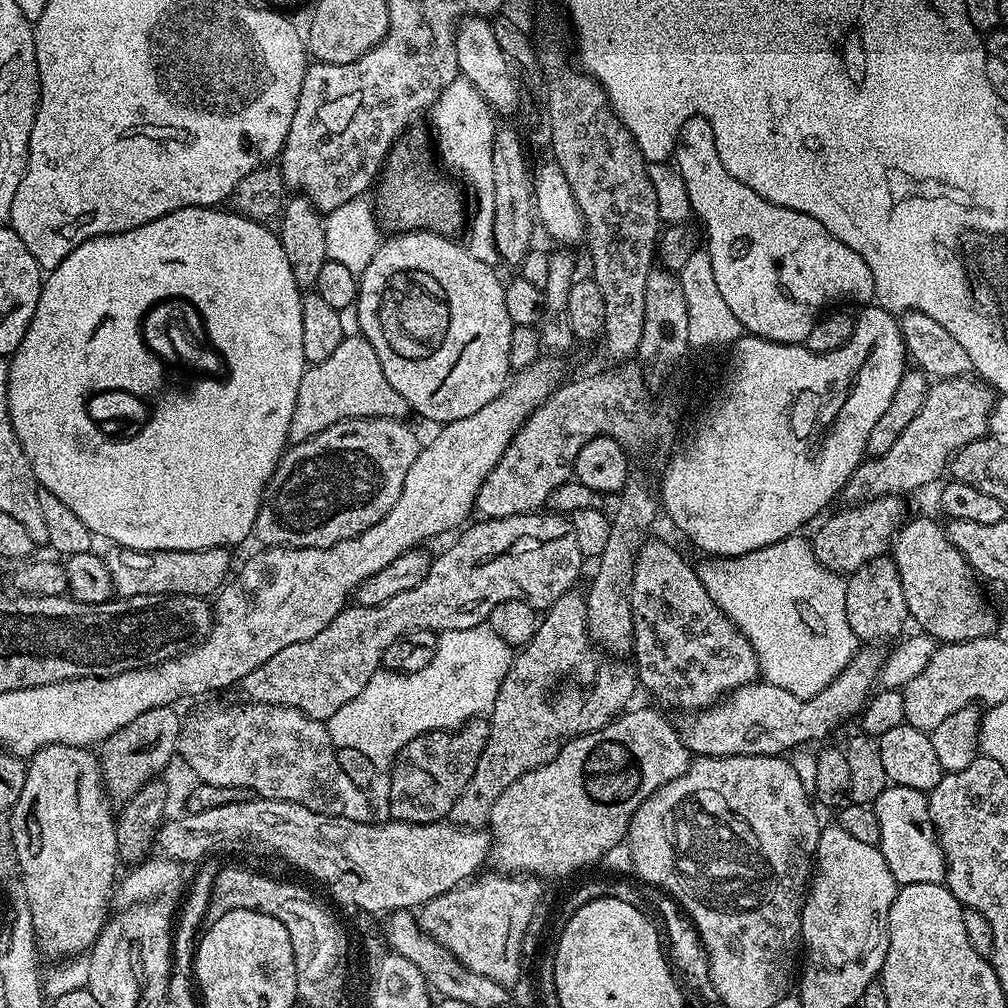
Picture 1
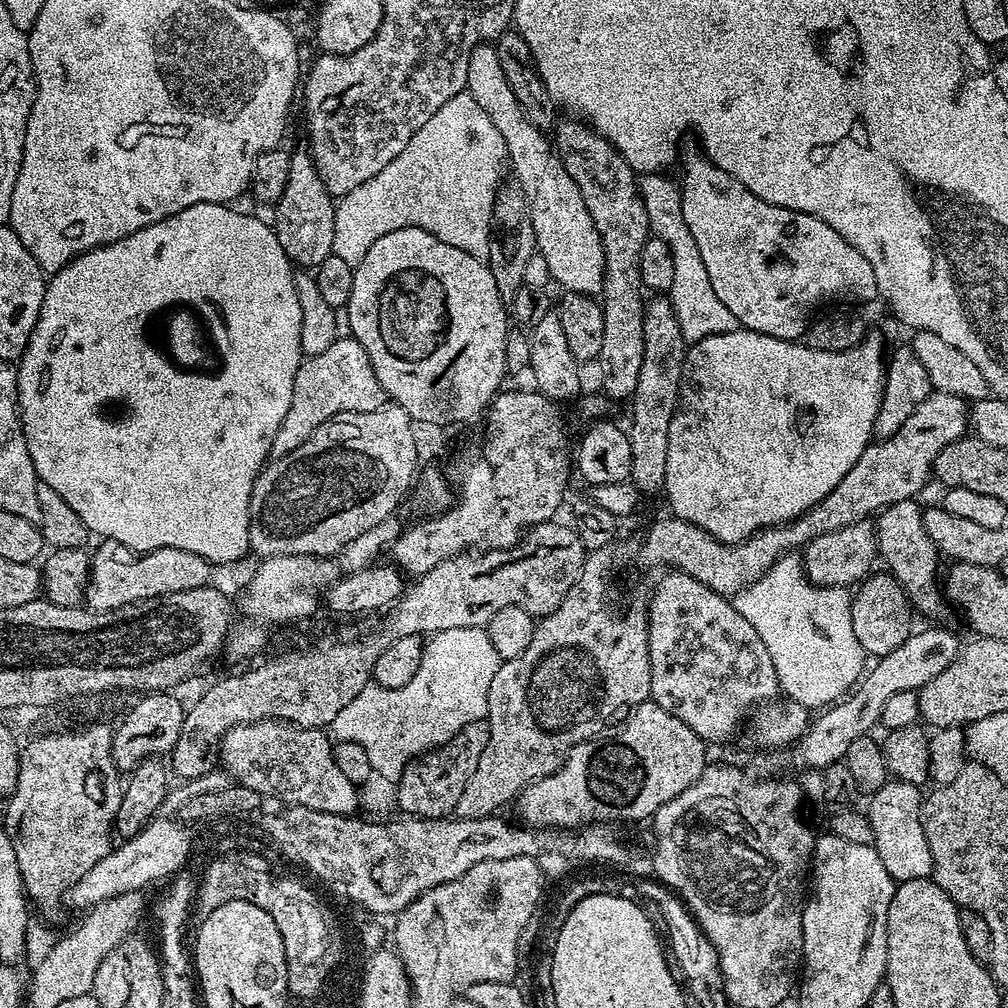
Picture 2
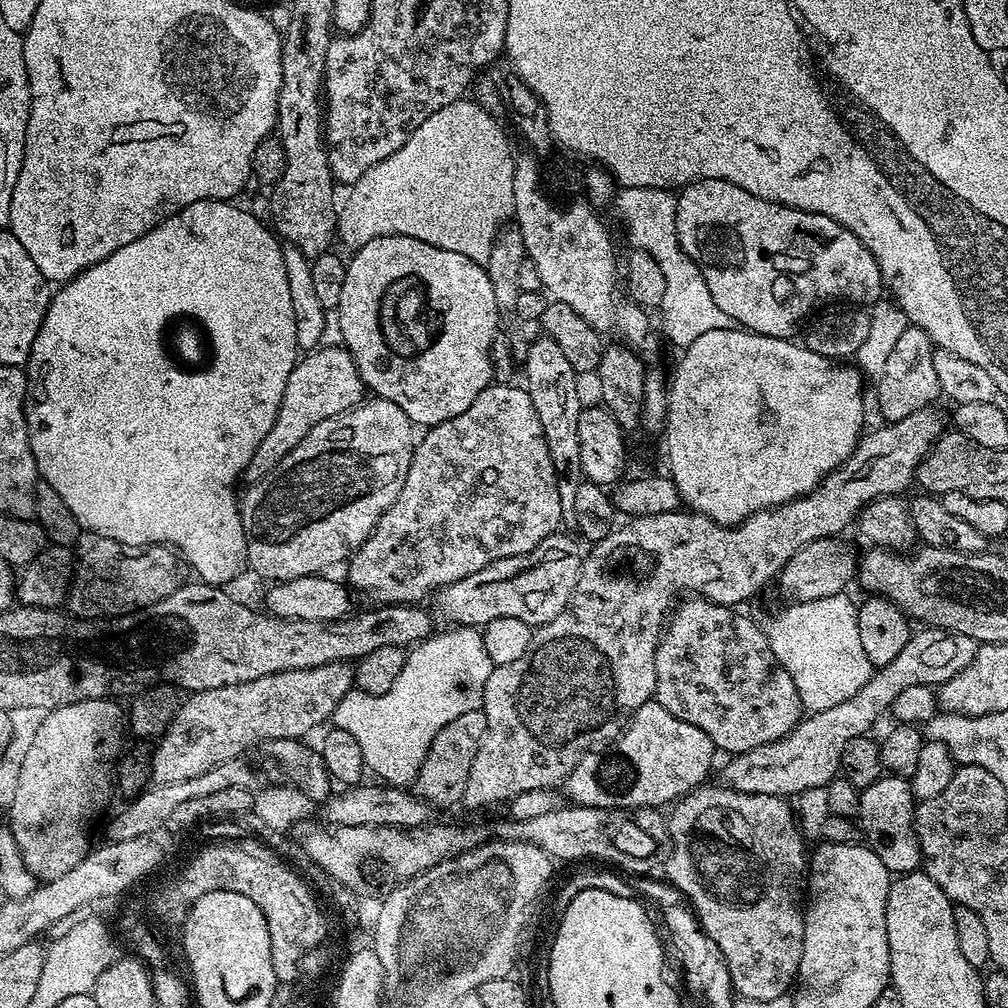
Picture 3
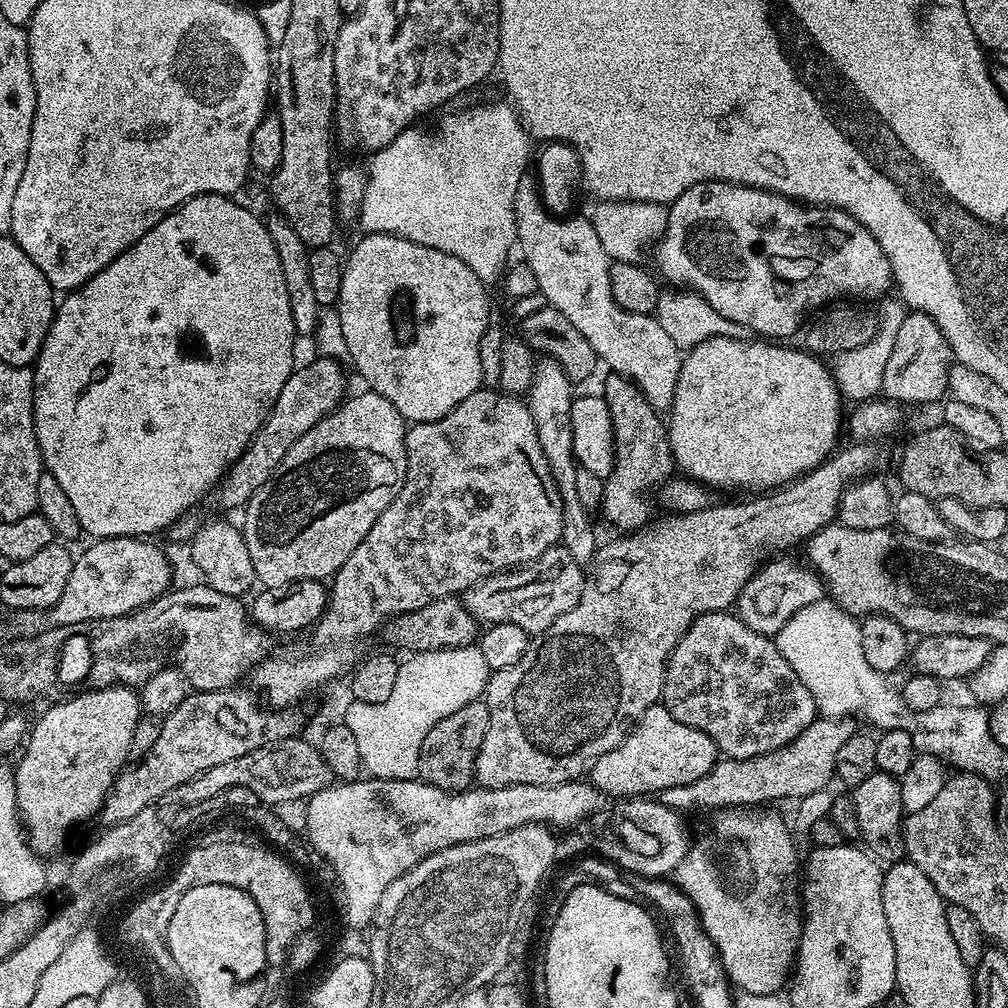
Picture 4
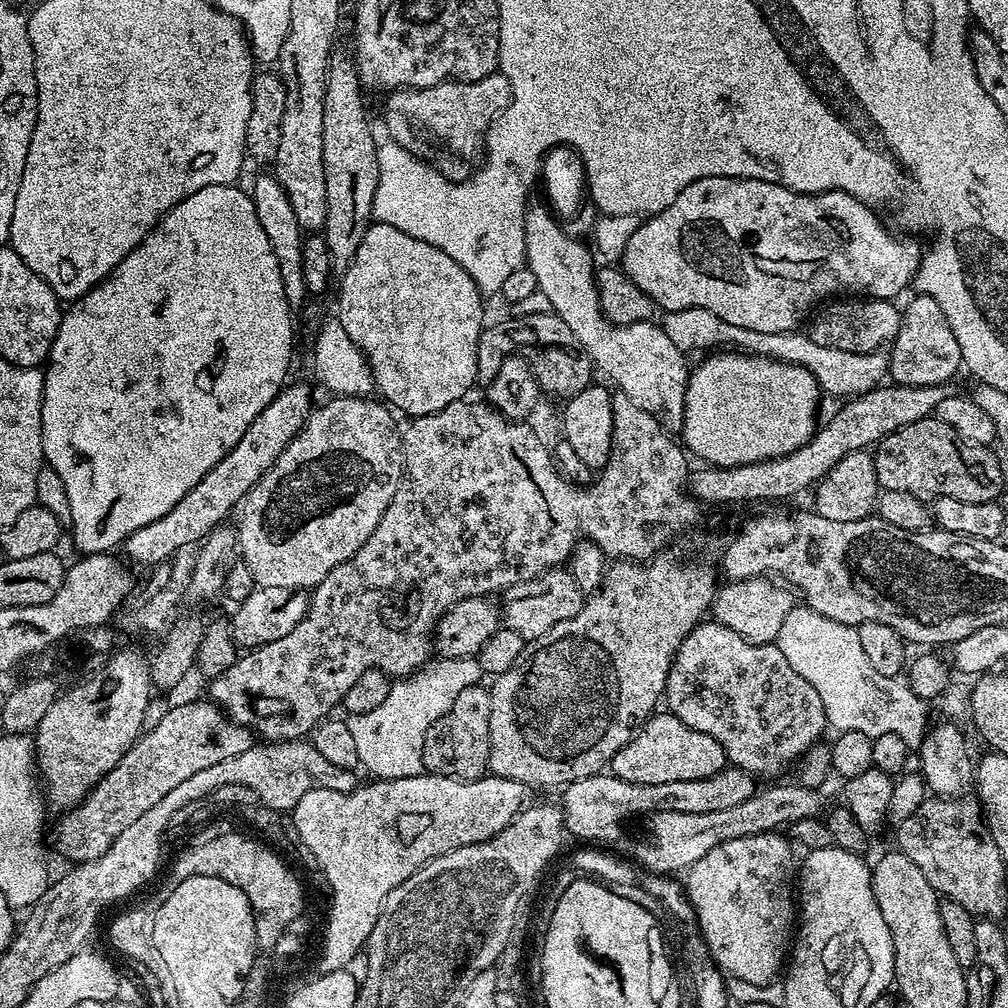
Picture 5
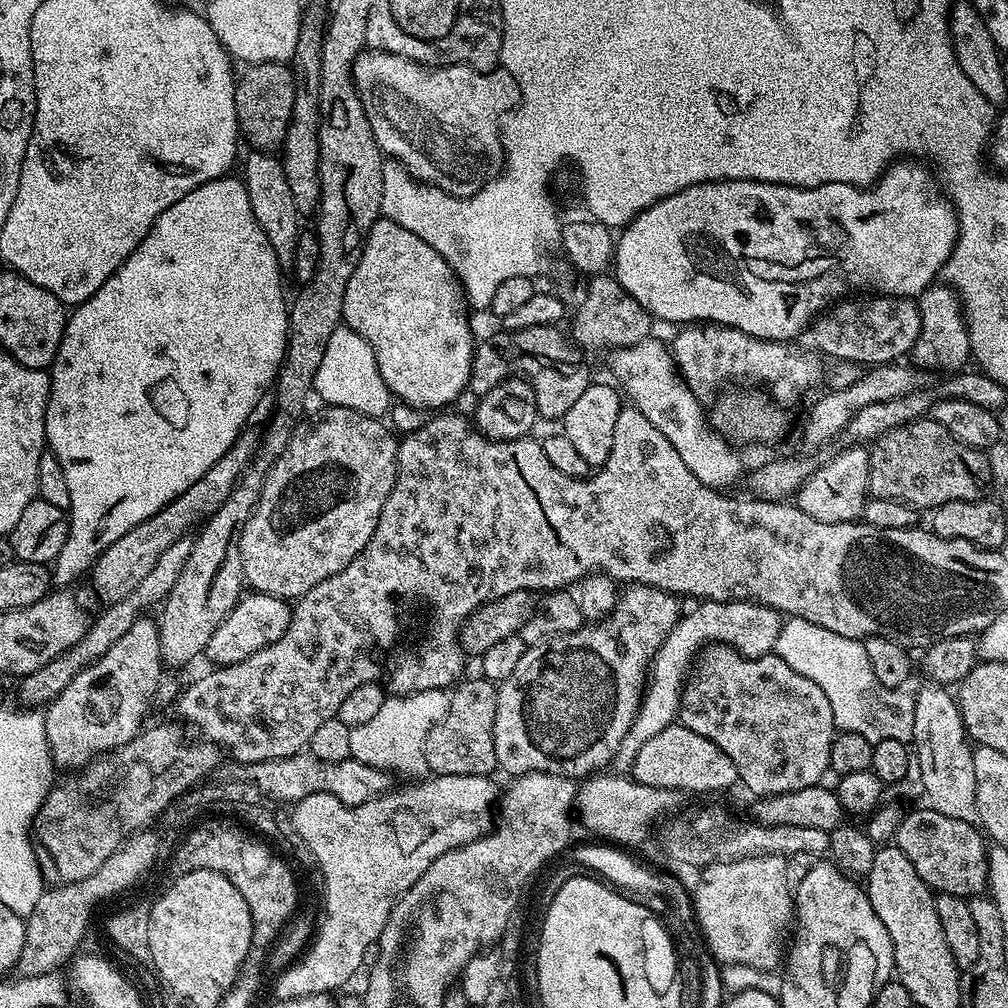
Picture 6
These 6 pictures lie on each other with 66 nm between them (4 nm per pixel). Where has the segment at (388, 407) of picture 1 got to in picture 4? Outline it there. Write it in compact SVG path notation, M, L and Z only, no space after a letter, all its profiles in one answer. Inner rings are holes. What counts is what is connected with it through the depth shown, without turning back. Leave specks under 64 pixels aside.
M315 358L309 364L297 367L286 378L286 386L282 386L282 394L278 394L278 402L270 410L270 414L262 422L260 429L254 434L252 441L246 446L246 450L241 454L214 489L216 504L220 508L243 509L248 499L278 470L278 462L324 416L330 415L335 408L340 407L345 399L344 392L344 372L341 361L327 358Z

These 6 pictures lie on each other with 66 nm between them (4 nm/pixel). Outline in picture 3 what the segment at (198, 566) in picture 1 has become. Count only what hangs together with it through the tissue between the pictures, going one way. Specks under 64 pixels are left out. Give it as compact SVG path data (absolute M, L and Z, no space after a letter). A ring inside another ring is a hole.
M103 538L91 542L93 544L89 546L88 553L75 565L68 590L66 608L77 618L111 618L123 616L126 612L136 612L162 602L186 583L185 565L171 547L129 548Z

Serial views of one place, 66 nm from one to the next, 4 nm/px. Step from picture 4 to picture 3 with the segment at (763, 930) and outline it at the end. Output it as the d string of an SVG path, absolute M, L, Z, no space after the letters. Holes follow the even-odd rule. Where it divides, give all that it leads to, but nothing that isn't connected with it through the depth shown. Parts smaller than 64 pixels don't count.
M705 783L696 788L686 796L681 796L679 800L671 805L666 819L668 825L668 838L672 853L668 856L668 876L667 883L677 888L688 904L695 911L700 926L708 937L722 950L726 958L726 966L730 970L732 986L737 997L756 998L758 1002L770 1002L770 998L778 998L785 995L793 987L796 971L802 962L802 950L804 949L804 910L802 903L802 889L806 884L806 852L804 856L804 845L806 840L801 835L800 825L794 815L794 808L783 796L771 796L770 794L746 794L719 783Z

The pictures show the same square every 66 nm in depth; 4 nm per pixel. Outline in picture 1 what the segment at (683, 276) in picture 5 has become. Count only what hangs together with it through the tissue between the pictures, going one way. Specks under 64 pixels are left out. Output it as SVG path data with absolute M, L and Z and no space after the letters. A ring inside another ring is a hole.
M691 116L682 122L680 133L676 135L674 167L686 182L686 194L695 219L704 223L704 232L708 235L706 247L710 262L714 262L718 290L745 333L779 344L803 344L814 322L825 309L835 305L832 304L835 300L849 300L852 304L864 306L875 297L874 274L870 274L870 266L866 266L864 259L854 254L850 246L838 242L818 218L766 202L754 194L750 186L731 176L718 158L714 130L710 130L706 118Z

